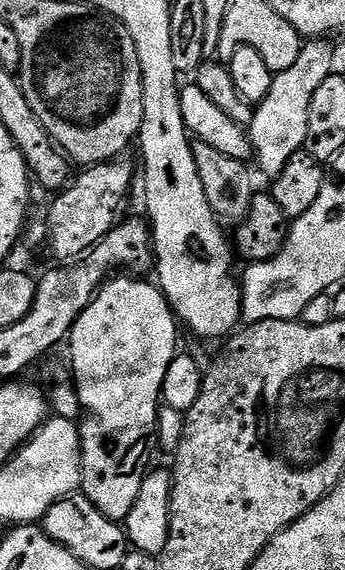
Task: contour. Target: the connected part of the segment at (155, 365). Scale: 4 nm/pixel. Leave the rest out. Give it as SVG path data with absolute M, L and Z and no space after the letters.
M119 274L108 279L93 302L89 302L81 318L77 318L69 337L69 367L79 403L86 413L79 424L83 467L81 492L89 502L93 502L93 506L97 506L97 510L101 510L101 514L105 514L105 518L120 522L126 521L129 510L133 510L141 482L152 467L151 447L154 449L157 444L165 370L169 370L169 362L173 362L177 354L175 343L179 340L179 332L175 329L177 317L171 311L166 296L154 283L151 284L131 274Z

